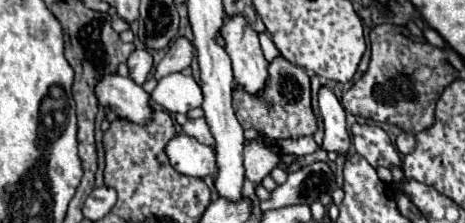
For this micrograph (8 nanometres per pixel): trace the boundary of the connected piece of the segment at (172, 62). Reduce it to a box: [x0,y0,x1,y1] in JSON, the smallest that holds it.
[153,37,193,79]

